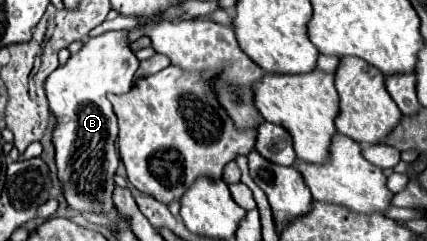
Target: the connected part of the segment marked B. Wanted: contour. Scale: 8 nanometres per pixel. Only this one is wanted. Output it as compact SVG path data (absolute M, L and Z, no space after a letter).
M108 31L100 37L88 39L80 53L72 55L68 63L60 65L44 83L50 113L56 117L56 127L52 131L56 175L62 183L68 207L80 213L110 213L114 207L114 175L120 163L114 147L118 125L112 103L108 103L106 95L128 93L132 89L136 67L140 65L126 45L126 35L126 31Z

